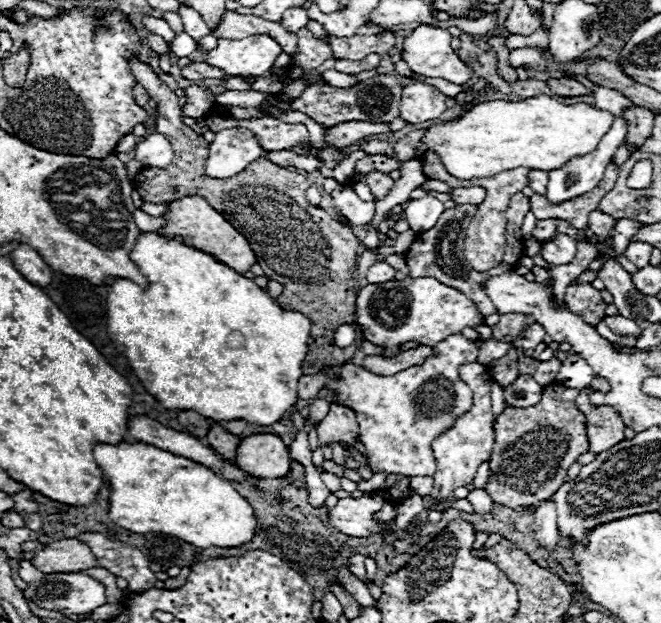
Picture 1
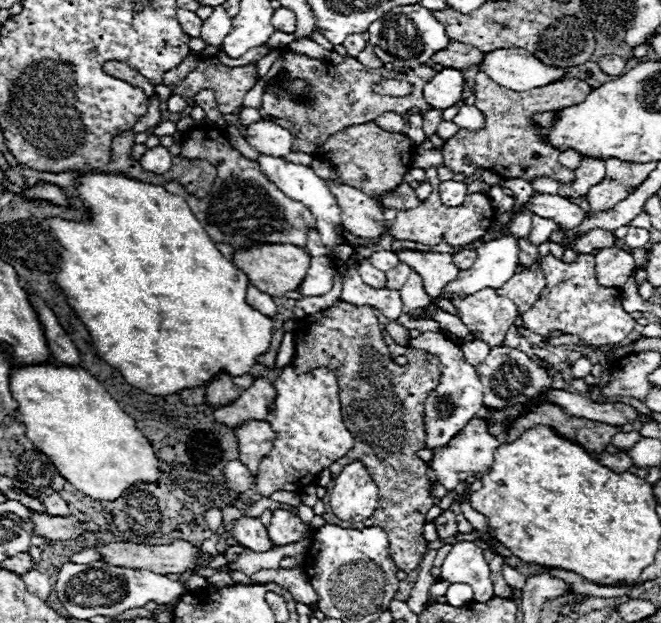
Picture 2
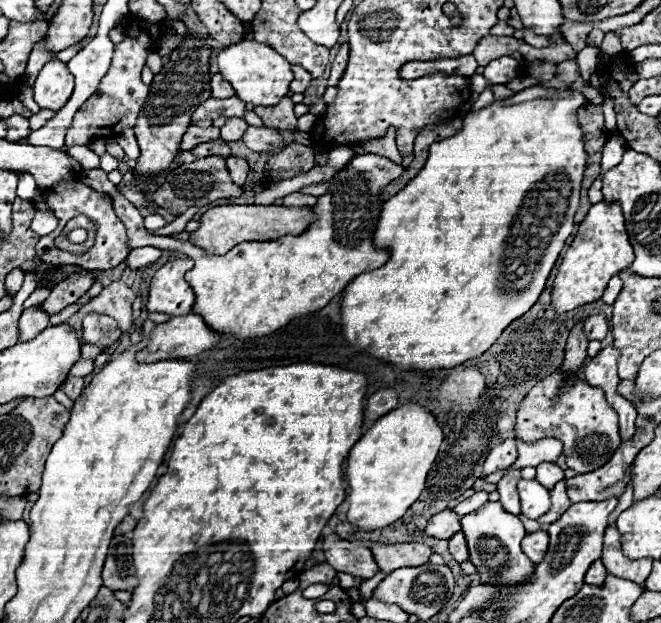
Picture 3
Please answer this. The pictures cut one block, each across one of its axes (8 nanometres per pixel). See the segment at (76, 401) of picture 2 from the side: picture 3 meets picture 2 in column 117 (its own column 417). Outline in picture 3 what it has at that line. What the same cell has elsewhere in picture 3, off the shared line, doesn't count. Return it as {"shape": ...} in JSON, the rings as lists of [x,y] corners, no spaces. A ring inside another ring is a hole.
{"shape":[[[382,388],[368,398],[364,406],[364,420],[366,424],[374,422],[374,426],[366,430],[366,434],[352,446],[348,454],[348,520],[362,530],[384,528],[408,512],[410,504],[416,502],[424,492],[426,476],[430,474],[444,440],[442,426],[430,410],[418,402],[408,402],[398,408],[396,404],[398,394],[392,388]]]}

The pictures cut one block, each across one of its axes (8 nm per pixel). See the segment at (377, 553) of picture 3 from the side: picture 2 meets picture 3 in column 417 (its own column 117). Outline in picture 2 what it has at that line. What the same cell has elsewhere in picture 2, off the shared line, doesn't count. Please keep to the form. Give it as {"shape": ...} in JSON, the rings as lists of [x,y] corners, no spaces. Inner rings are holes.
{"shape":[[[176,540],[174,544],[164,546],[142,546],[132,542],[116,542],[104,544],[96,548],[110,566],[124,566],[124,568],[144,568],[156,574],[178,574],[184,570],[192,570],[194,556],[198,546]]]}

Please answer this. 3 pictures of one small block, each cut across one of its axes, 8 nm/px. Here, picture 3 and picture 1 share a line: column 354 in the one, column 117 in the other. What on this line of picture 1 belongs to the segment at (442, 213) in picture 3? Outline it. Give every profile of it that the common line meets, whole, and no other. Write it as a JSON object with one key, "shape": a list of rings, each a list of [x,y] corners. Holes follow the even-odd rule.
{"shape":[[[140,232],[136,246],[130,252],[132,262],[140,268],[140,272],[146,276],[148,280],[148,288],[142,290],[140,286],[134,286],[130,280],[124,278],[114,278],[108,294],[106,294],[106,304],[108,304],[108,338],[114,342],[116,350],[126,356],[128,364],[132,366],[132,370],[136,372],[138,380],[142,382],[142,386],[146,388],[148,394],[152,394],[164,408],[172,408],[172,410],[196,410],[198,414],[212,418],[212,420],[238,420],[244,418],[250,424],[258,424],[258,426],[268,426],[274,424],[278,420],[282,420],[298,402],[298,394],[296,394],[296,384],[298,378],[302,376],[302,360],[308,352],[308,336],[310,336],[310,320],[306,316],[302,316],[300,312],[288,312],[282,310],[262,288],[258,288],[250,278],[238,274],[236,270],[232,270],[230,266],[218,262],[214,256],[184,246],[184,242],[180,238],[164,238],[158,232]]]}

